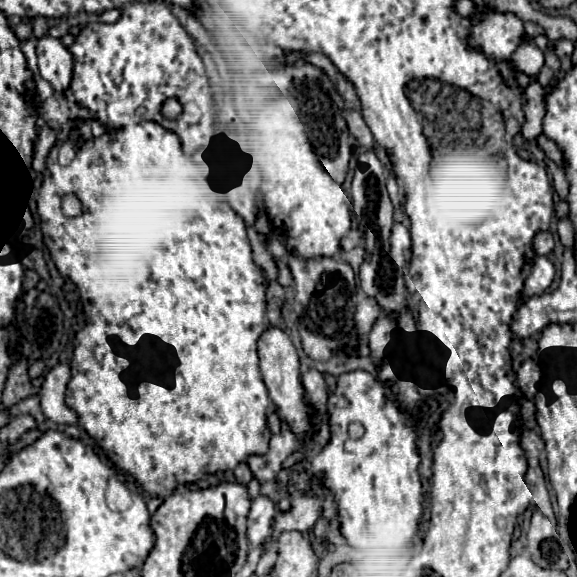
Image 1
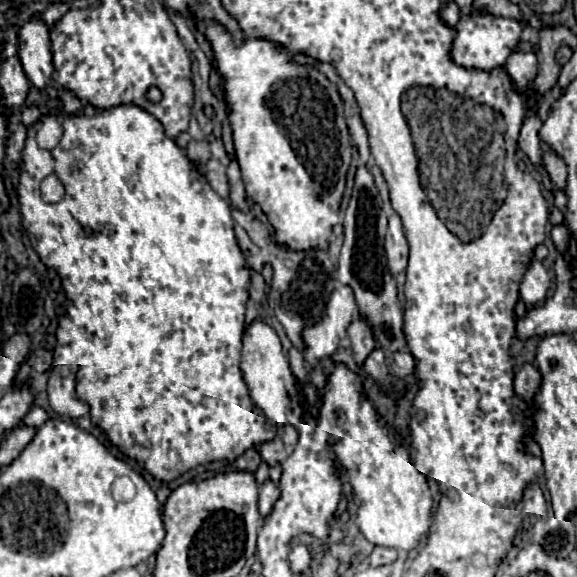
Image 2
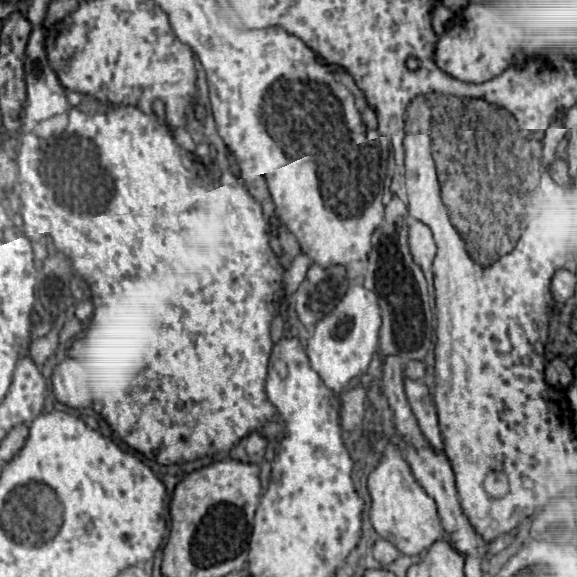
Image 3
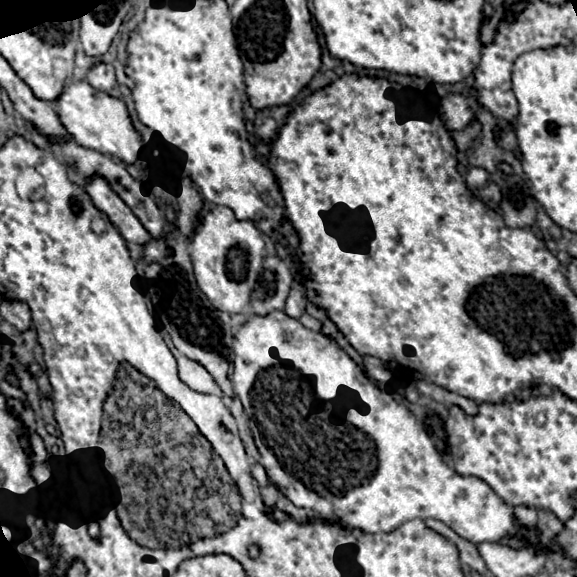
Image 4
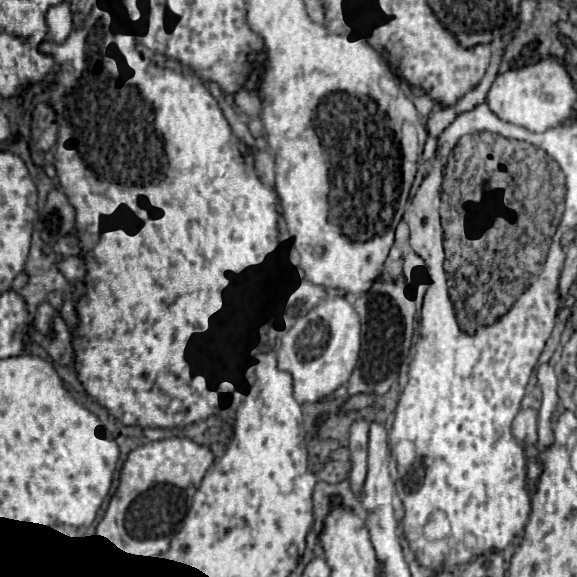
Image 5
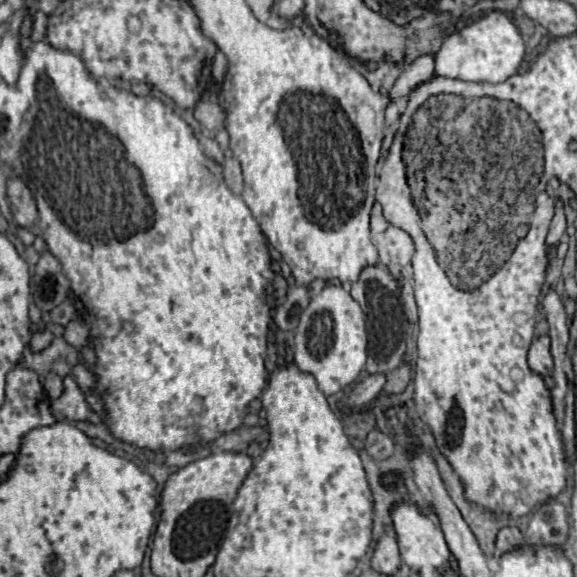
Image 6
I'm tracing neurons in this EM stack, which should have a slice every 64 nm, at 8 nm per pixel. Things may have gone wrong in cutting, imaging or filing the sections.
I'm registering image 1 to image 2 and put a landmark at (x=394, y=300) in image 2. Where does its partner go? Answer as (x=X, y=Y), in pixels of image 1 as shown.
(x=414, y=316)

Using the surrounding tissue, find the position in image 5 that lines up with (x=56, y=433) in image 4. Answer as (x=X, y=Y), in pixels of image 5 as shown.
(x=561, y=310)

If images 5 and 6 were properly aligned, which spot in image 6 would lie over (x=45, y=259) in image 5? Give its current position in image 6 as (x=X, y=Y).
(x=44, y=330)

